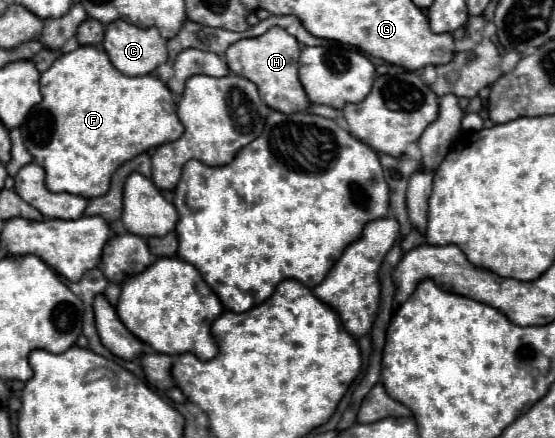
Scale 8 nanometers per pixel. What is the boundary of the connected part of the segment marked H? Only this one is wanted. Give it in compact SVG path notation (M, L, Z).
M272 27L260 37L242 39L228 47L226 51L226 63L232 73L238 73L240 77L250 79L258 85L262 101L274 111L280 113L296 113L306 111L310 107L310 101L306 97L306 91L298 79L298 57L300 57L302 45L296 37L286 33L282 27Z

